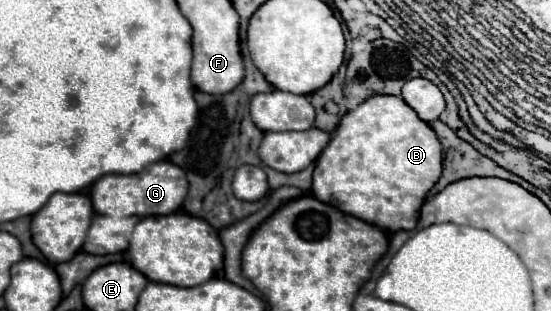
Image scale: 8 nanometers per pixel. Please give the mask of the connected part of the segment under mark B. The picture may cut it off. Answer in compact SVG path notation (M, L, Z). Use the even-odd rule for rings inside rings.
M374 95L342 117L340 125L332 133L330 143L316 159L312 191L320 201L326 201L354 217L362 217L362 221L370 221L384 231L414 231L424 197L434 187L440 173L442 145L434 129L426 121L422 121L414 113L414 109L410 109L410 105L402 101L402 97Z

